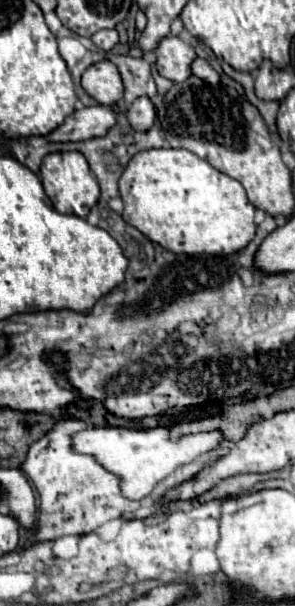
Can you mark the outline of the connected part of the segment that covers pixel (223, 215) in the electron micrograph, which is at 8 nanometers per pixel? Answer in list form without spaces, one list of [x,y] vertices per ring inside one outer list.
[[[148,149],[136,153],[124,169],[118,185],[120,197],[124,201],[122,219],[144,233],[152,243],[158,243],[172,253],[230,255],[244,249],[256,233],[256,209],[248,201],[244,187],[236,179],[216,171],[208,161],[186,149]]]

